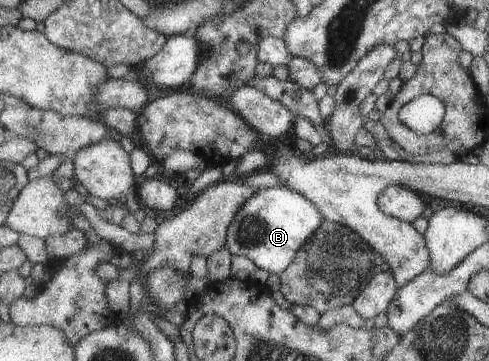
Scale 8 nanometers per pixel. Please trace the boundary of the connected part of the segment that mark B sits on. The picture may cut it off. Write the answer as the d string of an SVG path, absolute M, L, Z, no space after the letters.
M286 185L260 189L235 216L226 247L233 256L248 257L258 268L271 274L283 273L293 263L297 251L315 235L325 220L319 206L297 190Z

